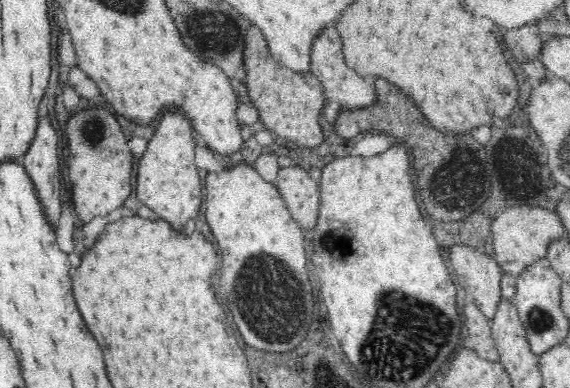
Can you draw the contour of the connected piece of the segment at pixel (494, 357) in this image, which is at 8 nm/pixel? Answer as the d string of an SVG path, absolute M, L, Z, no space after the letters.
M469 299L463 305L462 315L464 316L464 325L468 329L468 335L476 343L477 354L488 361L500 362L500 356L491 335L491 320Z

